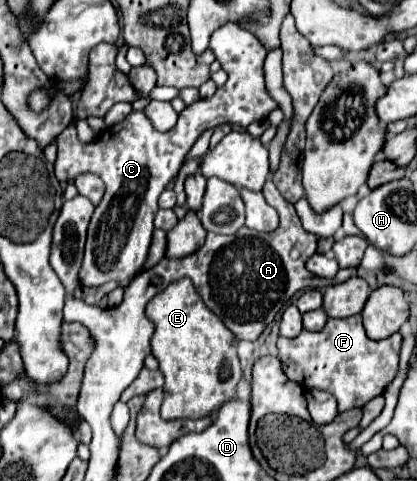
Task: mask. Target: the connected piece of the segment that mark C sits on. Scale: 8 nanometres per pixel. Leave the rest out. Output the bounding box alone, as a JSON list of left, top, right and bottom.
[54,23,278,289]

